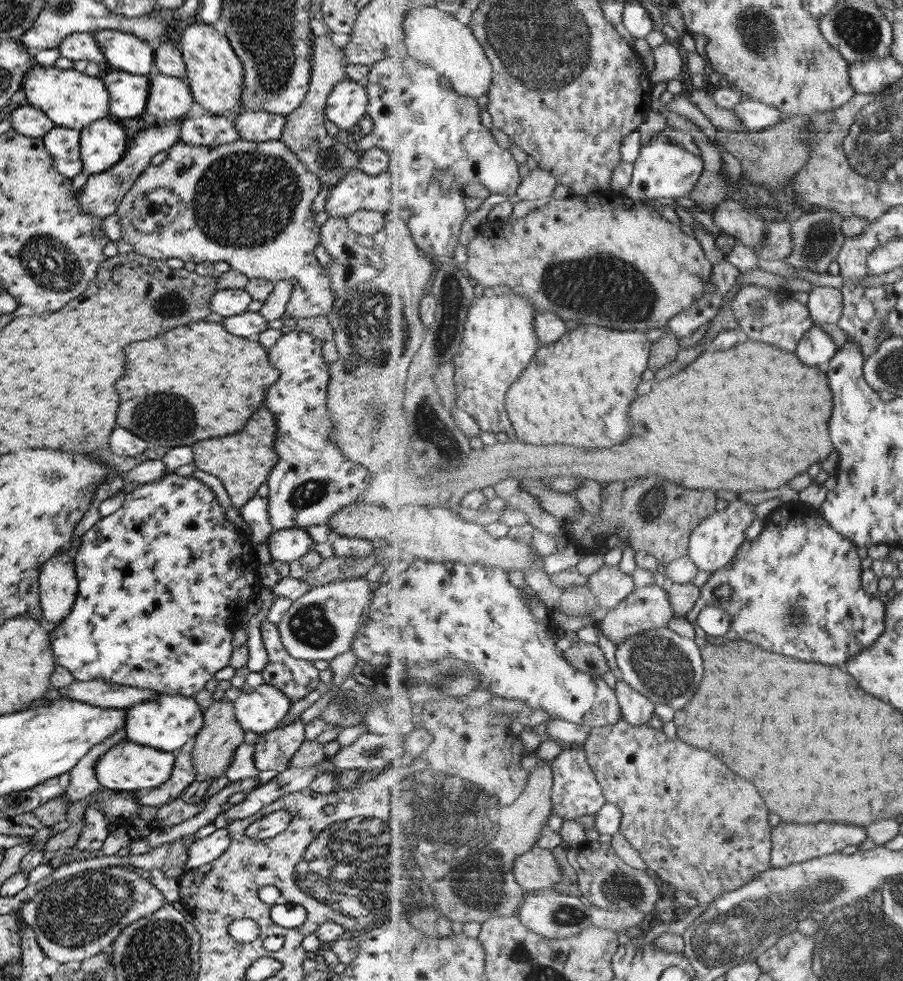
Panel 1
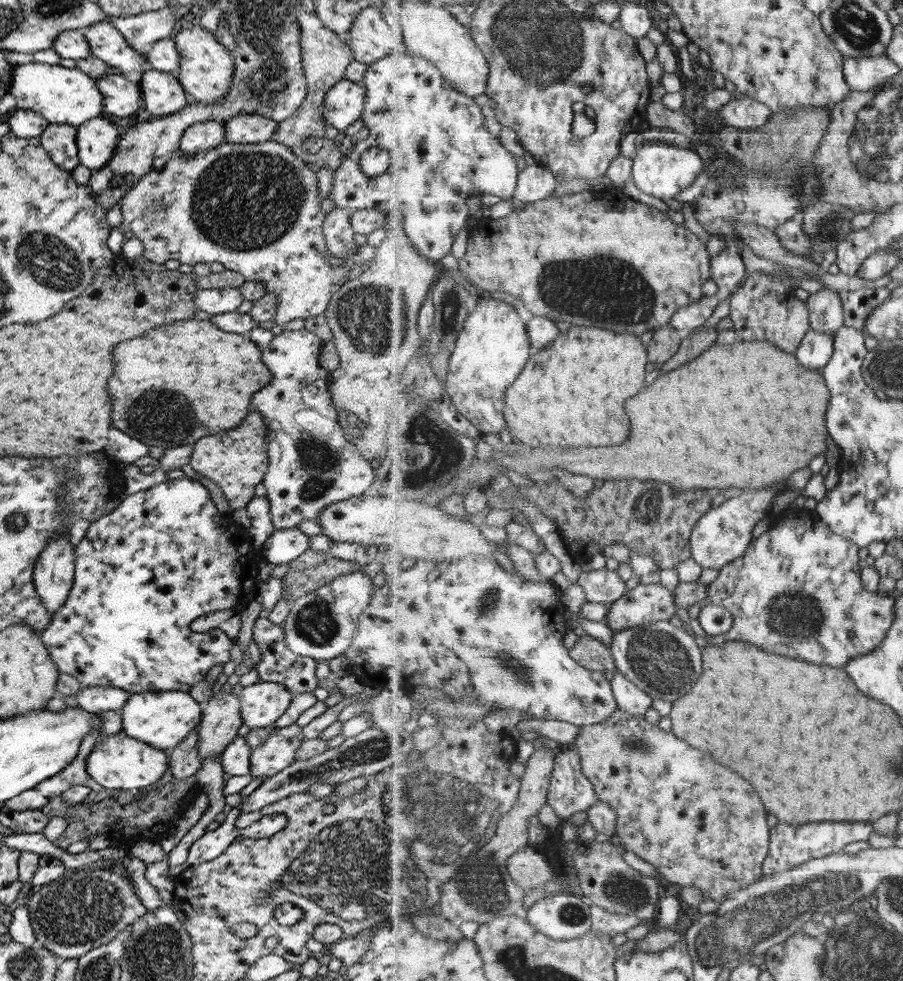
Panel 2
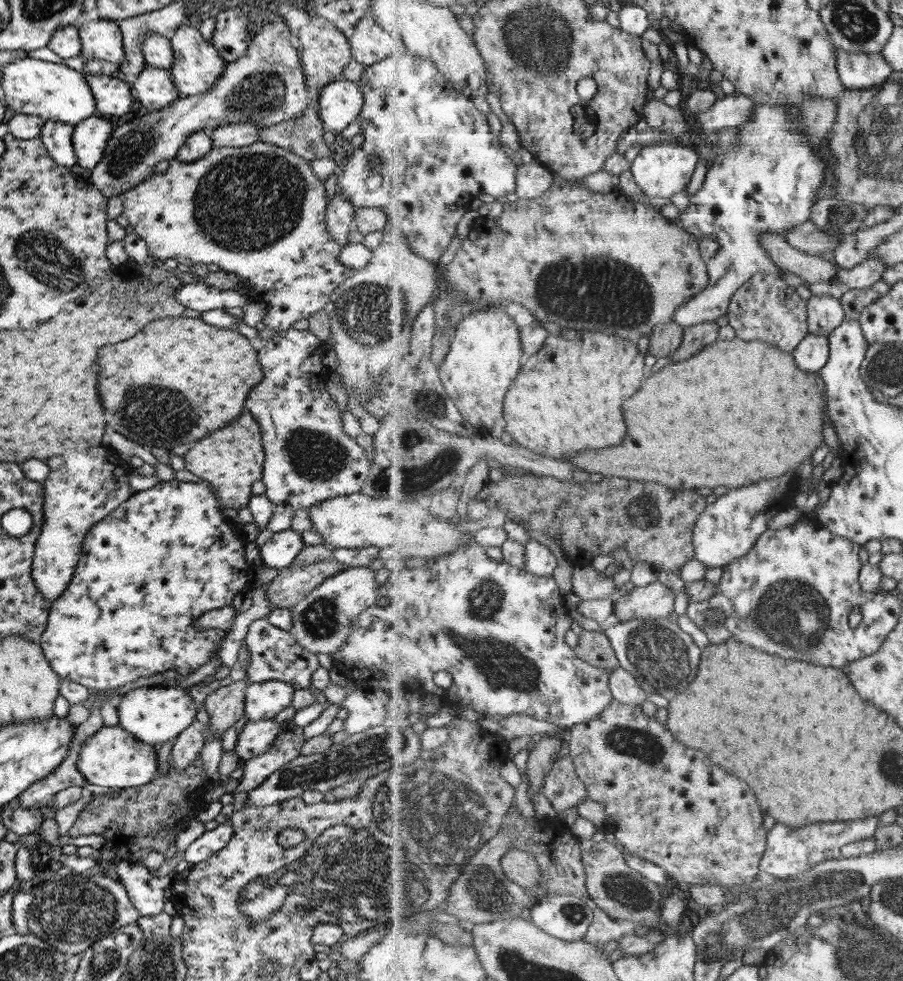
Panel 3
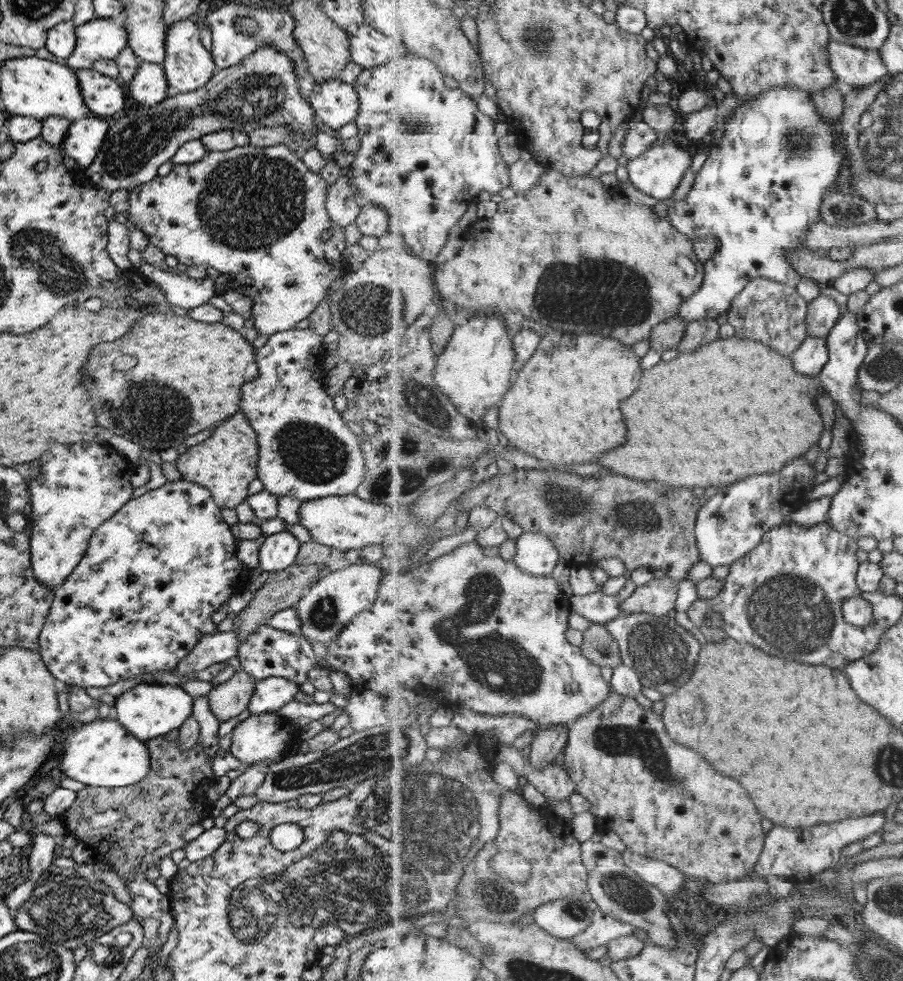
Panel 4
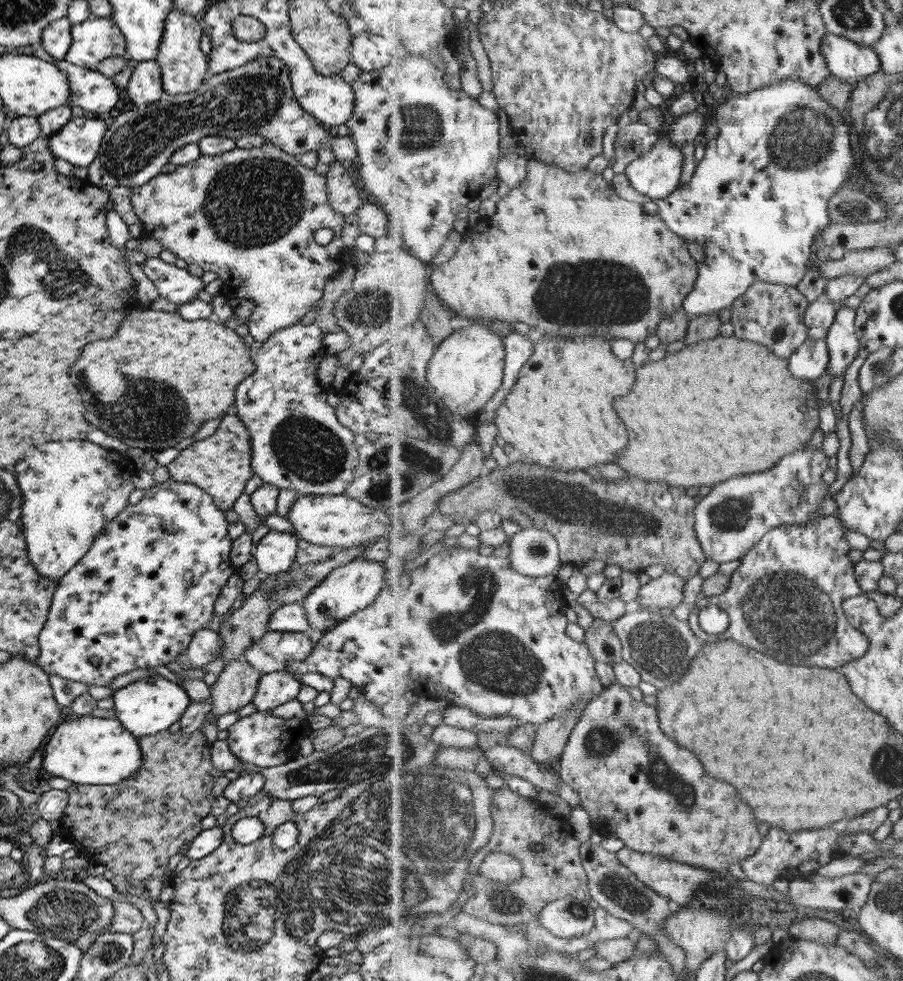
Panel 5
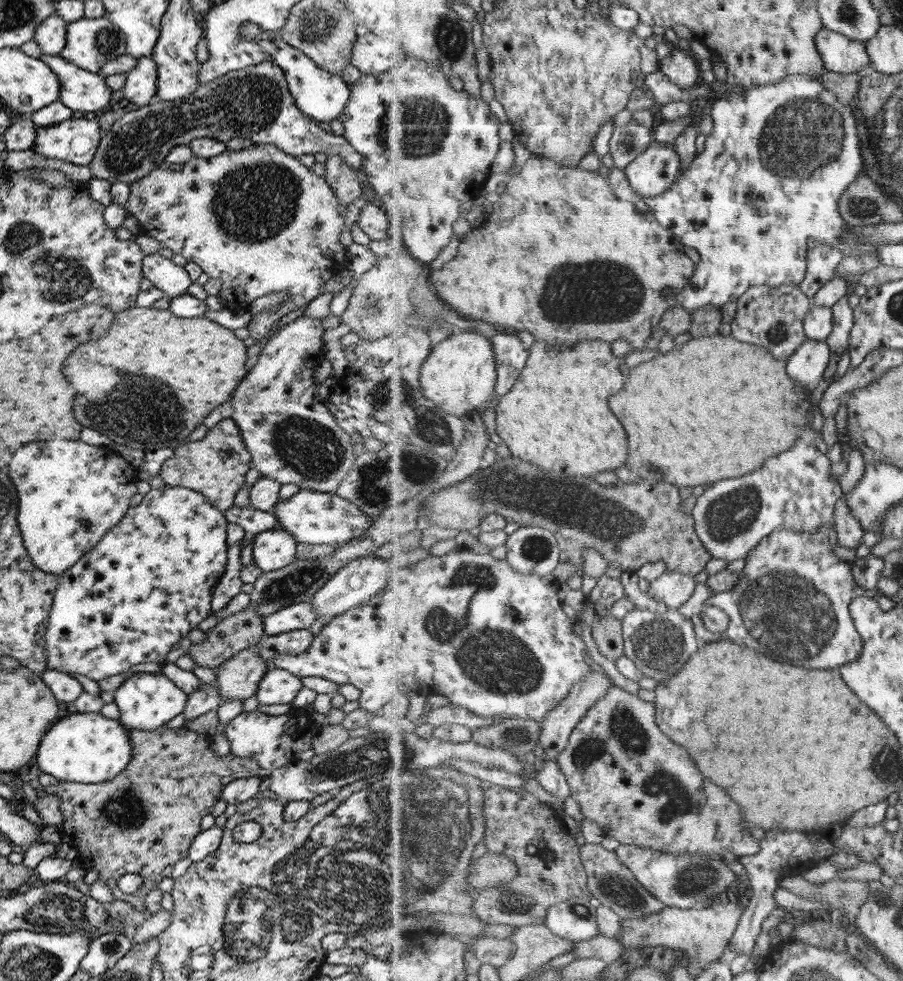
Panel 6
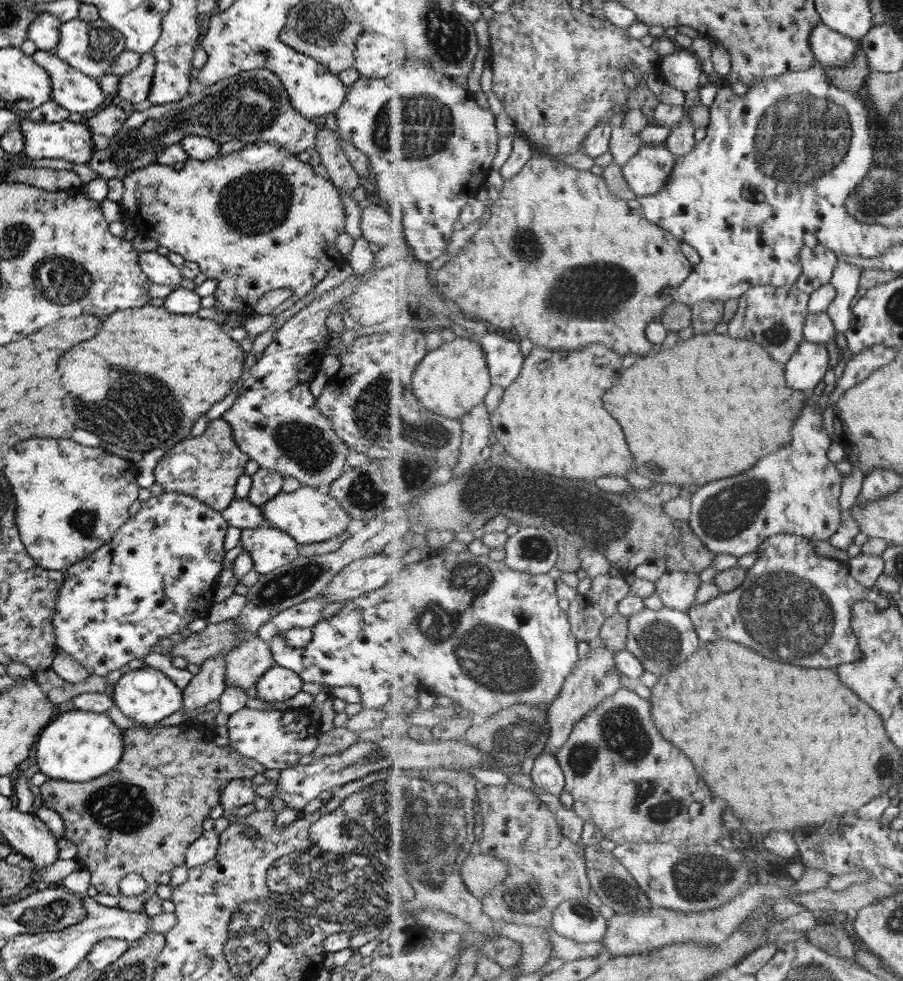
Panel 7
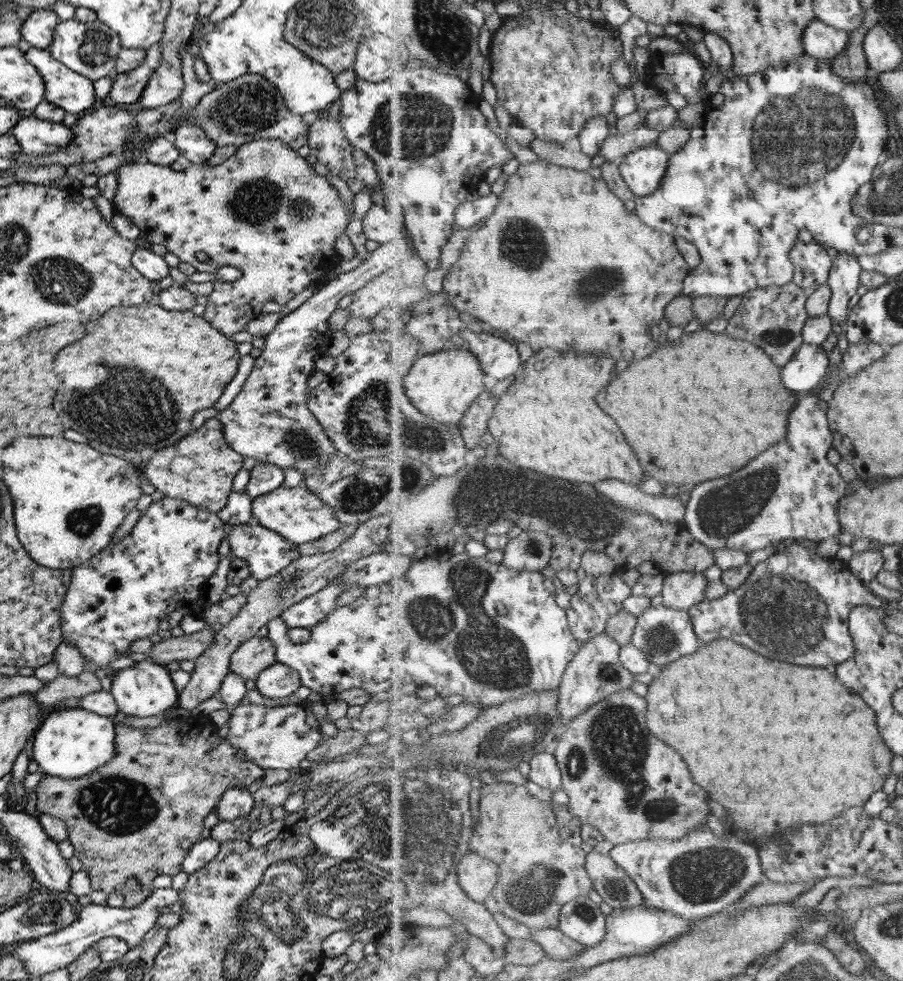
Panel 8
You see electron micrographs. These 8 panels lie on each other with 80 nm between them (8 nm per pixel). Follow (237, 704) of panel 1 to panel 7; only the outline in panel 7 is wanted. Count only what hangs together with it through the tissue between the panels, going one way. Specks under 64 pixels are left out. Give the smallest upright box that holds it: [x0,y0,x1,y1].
[254,666,302,702]

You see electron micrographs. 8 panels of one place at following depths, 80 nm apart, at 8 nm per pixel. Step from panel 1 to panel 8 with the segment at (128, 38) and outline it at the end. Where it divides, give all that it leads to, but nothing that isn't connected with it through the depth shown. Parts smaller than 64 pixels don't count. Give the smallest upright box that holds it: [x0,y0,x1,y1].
[47,18,120,81]

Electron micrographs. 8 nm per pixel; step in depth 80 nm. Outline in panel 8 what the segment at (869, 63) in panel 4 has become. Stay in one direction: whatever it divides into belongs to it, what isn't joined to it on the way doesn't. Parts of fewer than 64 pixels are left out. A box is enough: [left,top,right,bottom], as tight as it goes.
[803,18,850,61]

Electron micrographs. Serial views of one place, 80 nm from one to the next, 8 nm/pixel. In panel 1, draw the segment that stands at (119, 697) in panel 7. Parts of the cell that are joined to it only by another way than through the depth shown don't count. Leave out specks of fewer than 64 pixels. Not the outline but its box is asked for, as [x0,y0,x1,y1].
[124,693,202,752]

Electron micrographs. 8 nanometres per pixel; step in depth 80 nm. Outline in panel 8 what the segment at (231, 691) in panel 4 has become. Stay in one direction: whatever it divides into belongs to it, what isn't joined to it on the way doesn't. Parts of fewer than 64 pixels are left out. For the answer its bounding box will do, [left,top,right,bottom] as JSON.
[228,634,276,682]

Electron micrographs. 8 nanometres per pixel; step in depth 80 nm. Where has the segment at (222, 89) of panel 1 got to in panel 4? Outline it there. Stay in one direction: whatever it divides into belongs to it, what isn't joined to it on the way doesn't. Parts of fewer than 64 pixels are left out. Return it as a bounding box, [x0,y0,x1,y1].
[160,18,217,97]

